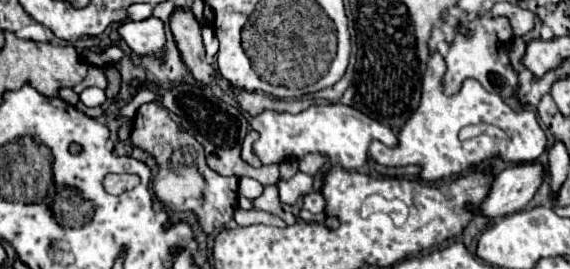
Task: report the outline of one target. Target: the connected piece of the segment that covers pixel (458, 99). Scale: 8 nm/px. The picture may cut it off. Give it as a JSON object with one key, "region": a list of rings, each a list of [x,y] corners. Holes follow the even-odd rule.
{"region":[[[434,51],[426,63],[426,73],[422,79],[422,99],[408,121],[402,125],[398,133],[398,145],[388,147],[380,141],[372,141],[370,157],[376,163],[388,167],[400,165],[422,165],[420,177],[424,181],[436,181],[442,177],[458,175],[462,171],[470,171],[476,167],[486,165],[496,155],[504,161],[520,161],[530,163],[536,161],[546,149],[546,133],[538,123],[534,111],[514,111],[504,103],[500,95],[488,93],[476,79],[466,79],[458,93],[444,95],[442,91],[442,73],[444,73],[444,59],[438,51]],[[490,123],[504,131],[504,137],[490,137],[478,135],[468,141],[460,141],[458,133],[466,125]]]}

